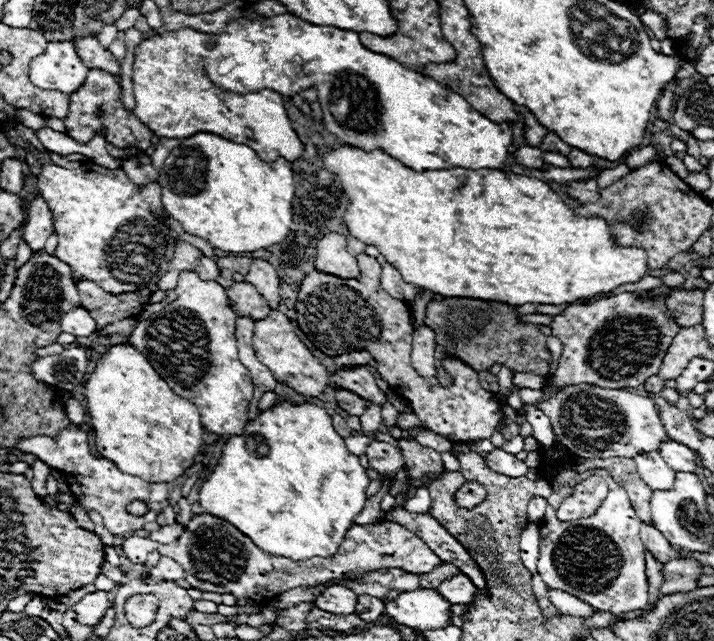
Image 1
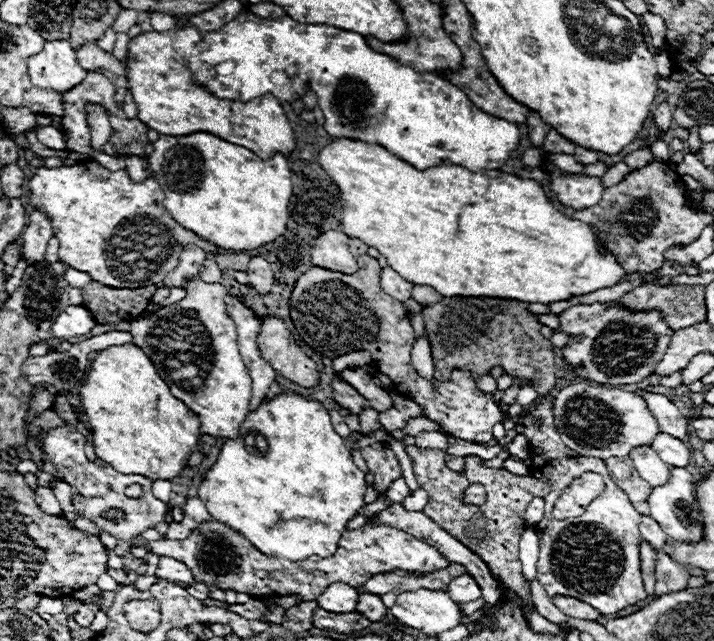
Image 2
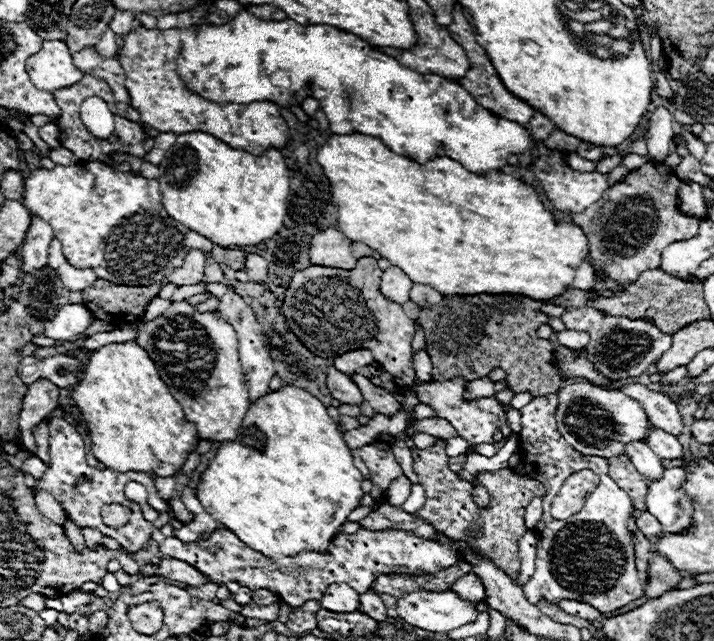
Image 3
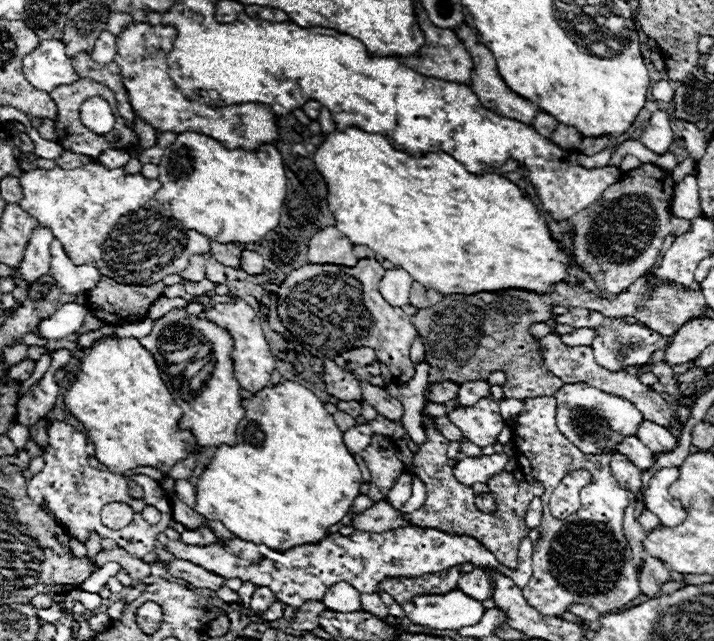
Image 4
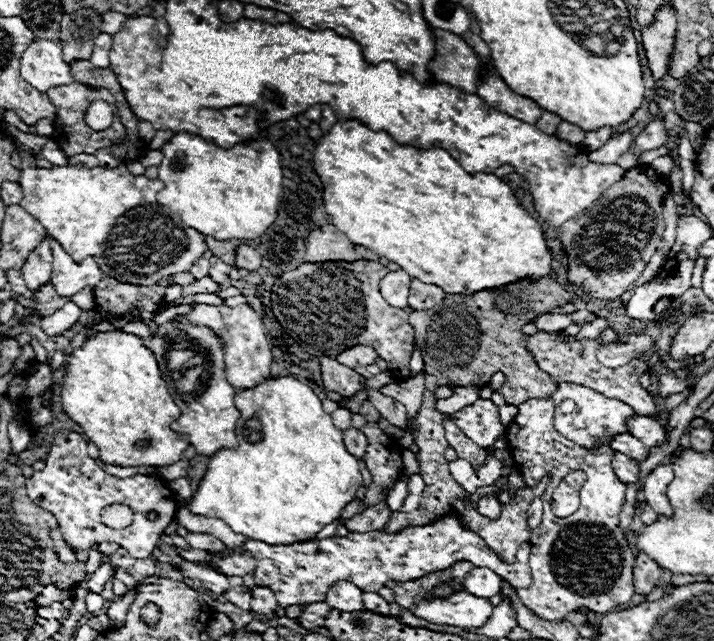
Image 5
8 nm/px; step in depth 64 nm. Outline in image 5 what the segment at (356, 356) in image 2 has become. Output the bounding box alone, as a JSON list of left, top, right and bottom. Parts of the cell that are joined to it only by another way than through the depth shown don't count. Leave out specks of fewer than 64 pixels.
[336,344,376,368]

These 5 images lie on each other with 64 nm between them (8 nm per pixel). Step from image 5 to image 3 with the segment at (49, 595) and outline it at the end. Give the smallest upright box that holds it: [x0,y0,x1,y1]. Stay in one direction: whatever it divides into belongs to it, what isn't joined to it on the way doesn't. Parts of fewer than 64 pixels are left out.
[20,594,46,612]

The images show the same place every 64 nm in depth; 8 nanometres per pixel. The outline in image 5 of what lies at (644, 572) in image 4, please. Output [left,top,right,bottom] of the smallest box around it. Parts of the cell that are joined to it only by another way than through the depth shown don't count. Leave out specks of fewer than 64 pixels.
[634,552,662,594]

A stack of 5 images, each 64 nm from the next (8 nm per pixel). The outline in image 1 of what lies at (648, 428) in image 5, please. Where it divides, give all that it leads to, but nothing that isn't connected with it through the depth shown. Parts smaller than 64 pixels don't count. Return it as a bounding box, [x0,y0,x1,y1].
[658,440,696,472]

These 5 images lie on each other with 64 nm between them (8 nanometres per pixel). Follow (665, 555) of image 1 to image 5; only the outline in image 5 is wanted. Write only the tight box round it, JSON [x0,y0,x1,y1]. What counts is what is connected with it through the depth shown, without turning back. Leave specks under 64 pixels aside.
[636,502,658,524]

